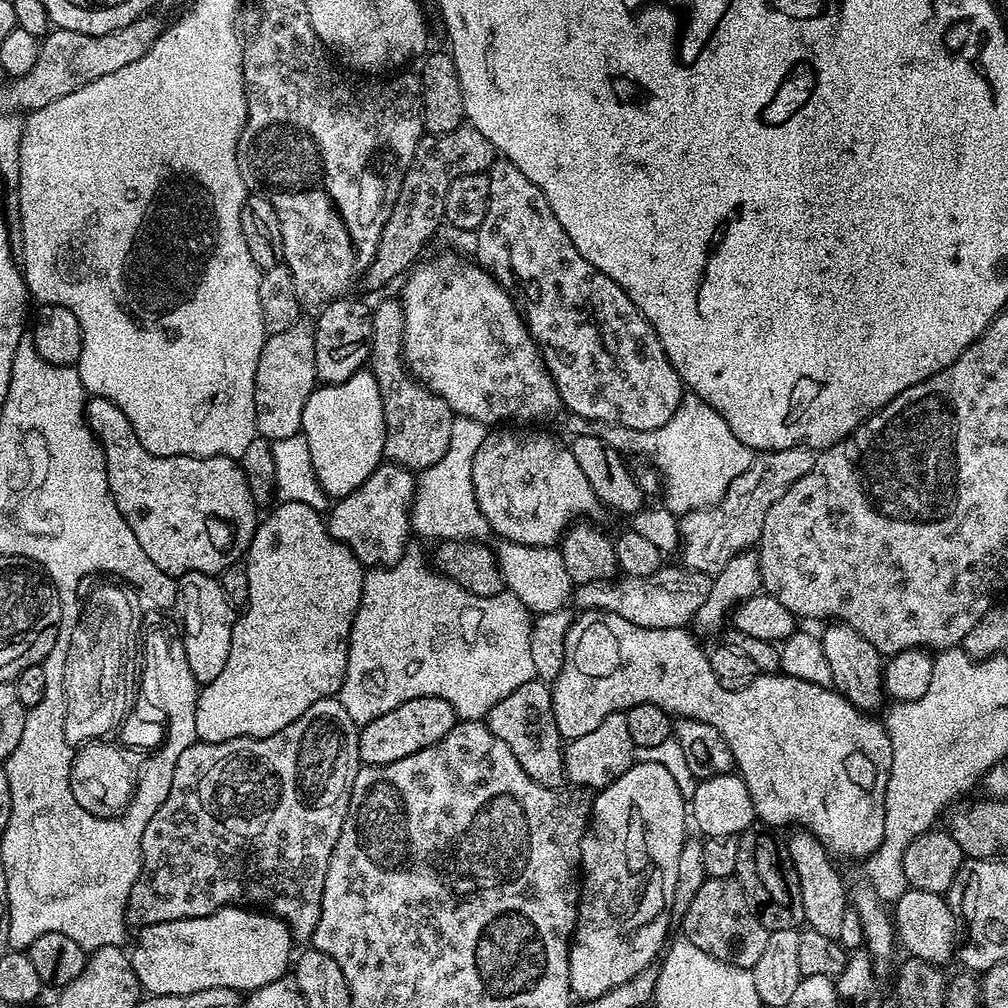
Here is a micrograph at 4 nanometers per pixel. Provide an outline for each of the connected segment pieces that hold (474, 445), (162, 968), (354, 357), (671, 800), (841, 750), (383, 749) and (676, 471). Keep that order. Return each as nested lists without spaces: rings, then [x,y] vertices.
[[[456,416],[450,430],[450,446],[446,446],[446,454],[434,462],[434,466],[423,469],[416,476],[416,496],[410,509],[410,528],[420,536],[429,536],[432,542],[442,540],[478,540],[483,541],[490,529],[482,510],[478,506],[478,498],[474,494],[472,471],[474,470],[474,454],[478,454],[478,446],[482,446],[486,435],[485,425],[465,416]]]
[[[248,906],[220,908],[214,914],[202,918],[143,925],[139,929],[140,937],[137,938],[136,945],[130,948],[132,969],[141,989],[153,996],[194,994],[198,990],[211,988],[232,988],[235,992],[247,994],[285,976],[294,956],[292,931],[279,916],[271,915],[264,910],[244,907]]]
[[[337,298],[329,300],[319,309],[320,317],[314,320],[316,337],[314,338],[314,366],[316,378],[321,385],[341,384],[346,382],[356,372],[361,371],[369,363],[372,354],[372,308],[360,300],[344,300]]]
[[[643,762],[633,763],[632,767],[626,770],[626,774],[622,774],[613,784],[607,784],[605,788],[599,789],[599,791],[595,793],[595,796],[590,804],[588,829],[584,831],[584,836],[580,839],[582,883],[578,888],[576,931],[572,933],[570,947],[568,949],[572,995],[580,1000],[593,1000],[602,994],[606,994],[614,986],[622,986],[622,982],[634,978],[634,974],[638,974],[643,968],[653,967],[654,961],[661,955],[662,949],[669,939],[668,911],[672,899],[674,898],[674,886],[678,878],[678,854],[681,852],[682,846],[684,845],[686,839],[686,833],[684,833],[684,831],[687,830],[688,824],[690,828],[690,812],[686,807],[686,798],[678,790],[678,782],[674,782],[674,778],[670,774],[670,770],[666,770],[666,766],[646,764]]]
[[[584,610],[579,615],[573,619],[570,630],[566,634],[566,652],[560,673],[556,680],[551,681],[550,684],[554,722],[558,726],[561,741],[567,742],[574,738],[582,738],[582,734],[590,734],[590,730],[594,730],[594,726],[598,726],[598,722],[602,722],[610,714],[625,713],[629,708],[639,704],[653,704],[666,710],[673,717],[706,722],[710,726],[714,726],[714,730],[718,730],[718,734],[722,734],[722,738],[726,738],[726,746],[730,746],[735,771],[744,780],[746,789],[750,792],[750,798],[753,799],[756,815],[765,825],[777,826],[776,824],[788,824],[793,820],[796,826],[811,834],[815,840],[819,840],[836,858],[853,856],[854,859],[863,861],[871,856],[877,846],[884,841],[883,806],[886,782],[890,778],[890,766],[892,765],[892,747],[890,746],[888,729],[881,721],[879,724],[878,721],[871,720],[873,717],[869,713],[855,708],[848,699],[832,688],[823,688],[817,684],[802,682],[793,676],[760,674],[757,675],[754,682],[750,682],[750,686],[746,686],[742,690],[726,690],[726,686],[722,686],[718,682],[718,678],[714,678],[714,670],[710,670],[708,652],[696,645],[696,640],[688,633],[687,627],[647,628],[646,626],[634,626],[634,622],[626,622],[626,618],[622,618],[618,614],[599,610]]]
[[[419,696],[410,699],[396,706],[394,710],[372,719],[370,723],[359,729],[359,758],[361,763],[367,767],[389,765],[398,758],[409,757],[418,750],[426,750],[442,742],[442,738],[450,734],[450,730],[457,722],[458,717],[454,706],[450,706],[450,702],[442,698]]]
[[[691,394],[681,395],[678,410],[674,410],[666,426],[639,432],[621,424],[600,422],[595,425],[594,432],[603,438],[605,444],[621,454],[633,452],[636,456],[648,459],[645,461],[660,476],[663,507],[670,509],[677,518],[685,512],[717,504],[726,494],[730,482],[734,482],[742,470],[749,468],[754,459],[753,449],[734,438],[722,414],[702,402],[702,398]]]

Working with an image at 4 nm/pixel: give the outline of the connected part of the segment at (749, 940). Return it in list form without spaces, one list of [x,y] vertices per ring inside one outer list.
[[[731,876],[726,878],[709,878],[694,894],[688,909],[682,914],[684,920],[683,939],[694,942],[698,950],[706,950],[714,958],[730,966],[751,969],[762,958],[762,950],[768,945],[768,928],[756,917],[742,886]]]

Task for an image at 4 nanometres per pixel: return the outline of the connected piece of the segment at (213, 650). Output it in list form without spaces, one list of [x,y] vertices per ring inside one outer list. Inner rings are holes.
[[[187,572],[179,577],[175,603],[180,604],[182,639],[186,650],[186,662],[190,662],[190,674],[194,674],[197,685],[214,682],[230,658],[232,627],[236,625],[237,613],[224,596],[219,579],[206,572]]]

